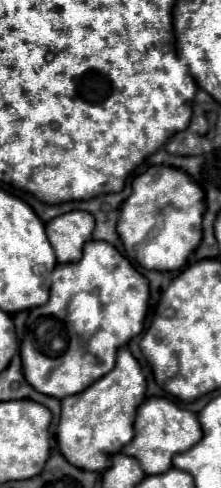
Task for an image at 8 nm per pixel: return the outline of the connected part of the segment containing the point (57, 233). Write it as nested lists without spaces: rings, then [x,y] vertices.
[[[71,211],[51,219],[45,229],[57,253],[57,263],[69,263],[81,259],[83,245],[91,239],[95,229],[95,219],[87,211]]]

